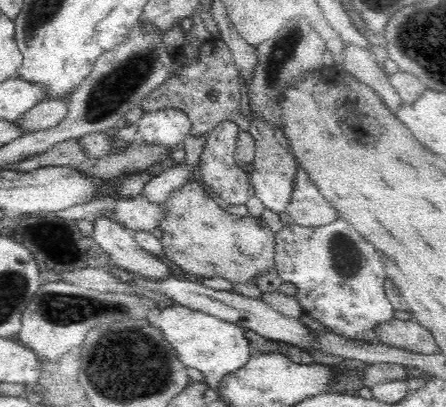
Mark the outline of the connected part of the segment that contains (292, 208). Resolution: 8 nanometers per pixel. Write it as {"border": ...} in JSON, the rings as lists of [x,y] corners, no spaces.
{"border":[[[299,163],[294,180],[294,191],[286,212],[290,214],[293,224],[304,228],[323,227],[334,223],[334,219],[338,217],[338,211],[332,209],[332,205],[322,196],[314,180]]]}

